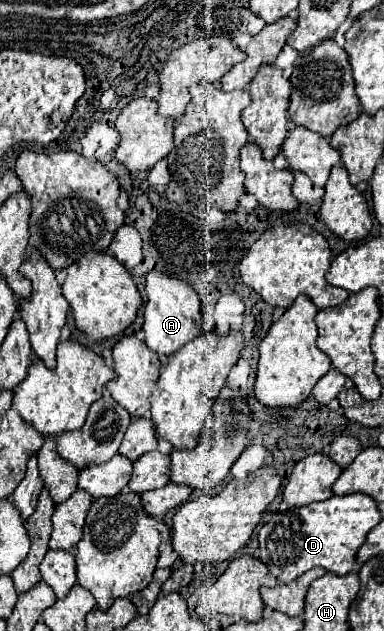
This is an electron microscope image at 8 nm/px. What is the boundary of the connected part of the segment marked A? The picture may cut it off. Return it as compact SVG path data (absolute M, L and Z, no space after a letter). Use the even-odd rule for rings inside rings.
M149 271L145 275L145 293L147 293L147 305L145 305L145 343L159 355L171 355L173 351L181 349L187 341L201 335L201 299L193 285L189 285L185 279L179 279L175 275L165 275L163 271Z

